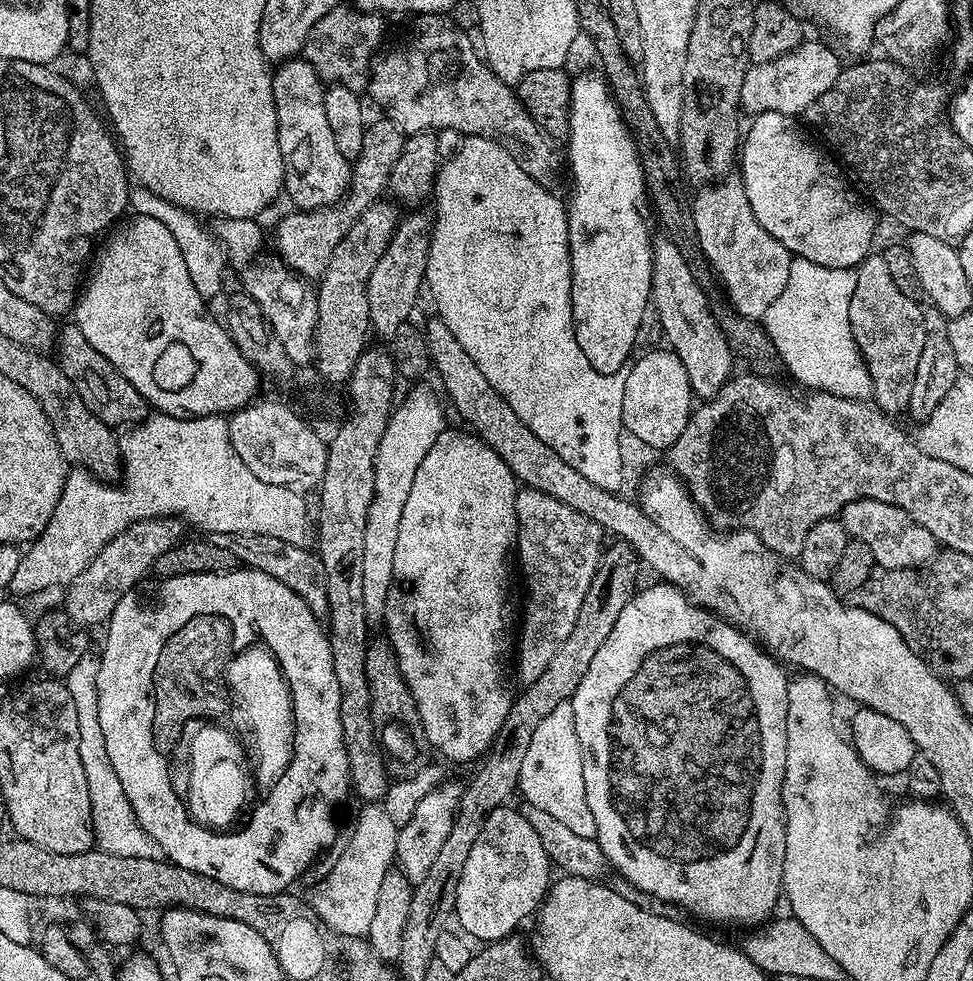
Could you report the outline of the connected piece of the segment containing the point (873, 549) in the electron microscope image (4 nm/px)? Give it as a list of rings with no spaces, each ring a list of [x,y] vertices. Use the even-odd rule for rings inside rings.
[[[855,500],[850,502],[838,519],[851,539],[866,542],[870,554],[874,554],[877,565],[882,568],[923,568],[932,563],[938,555],[938,542],[926,526],[914,522],[906,510],[890,506],[890,502],[877,500]]]

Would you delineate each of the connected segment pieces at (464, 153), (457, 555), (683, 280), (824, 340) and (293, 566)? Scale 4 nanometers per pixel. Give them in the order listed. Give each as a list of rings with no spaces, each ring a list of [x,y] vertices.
[[[469,136],[463,141],[464,145],[441,163],[440,170],[436,174],[436,186],[434,189],[434,201],[436,200],[436,212],[432,221],[432,241],[430,242],[430,254],[426,266],[427,291],[432,291],[432,300],[436,303],[435,310],[442,322],[450,328],[451,334],[462,344],[466,354],[474,360],[482,374],[486,376],[487,382],[504,401],[518,414],[518,418],[534,435],[542,442],[556,444],[556,452],[564,452],[564,460],[578,474],[590,478],[594,486],[602,486],[602,490],[619,493],[620,487],[624,484],[624,466],[626,456],[616,456],[616,451],[622,447],[622,433],[616,428],[616,424],[622,422],[622,400],[554,400],[556,390],[556,368],[562,368],[564,364],[580,364],[580,349],[572,352],[572,343],[576,340],[576,331],[571,324],[564,328],[564,320],[572,320],[572,267],[570,266],[570,246],[568,245],[568,213],[563,199],[560,200],[543,184],[539,184],[501,144],[495,140],[488,140],[485,136]]]
[[[441,430],[438,434],[438,438],[434,438],[434,446],[430,446],[430,450],[426,450],[426,458],[422,458],[422,462],[414,474],[414,482],[410,482],[406,506],[402,506],[402,510],[400,511],[400,521],[398,522],[398,546],[394,546],[394,574],[392,575],[390,594],[386,598],[382,624],[385,624],[385,626],[388,627],[386,639],[388,643],[392,645],[394,654],[398,658],[398,666],[400,667],[400,673],[404,675],[404,681],[408,683],[410,690],[416,699],[416,709],[422,718],[422,726],[426,730],[426,738],[428,739],[429,745],[431,745],[435,751],[437,748],[437,750],[448,760],[473,760],[473,762],[476,762],[492,747],[492,743],[498,734],[498,730],[502,730],[502,722],[506,722],[506,714],[510,714],[510,706],[514,699],[512,684],[508,681],[508,672],[504,669],[504,664],[500,660],[506,659],[508,655],[509,659],[514,652],[514,624],[511,624],[512,608],[508,605],[508,555],[510,557],[513,555],[516,542],[516,511],[514,510],[514,502],[516,501],[516,493],[518,491],[518,481],[515,474],[510,470],[510,466],[506,466],[506,462],[502,462],[502,458],[498,458],[496,451],[494,451],[485,440],[480,439],[479,436],[473,434],[471,431],[463,431],[464,432],[448,432],[448,430]]]
[[[660,234],[653,239],[650,308],[653,313],[656,311],[656,316],[660,319],[660,328],[668,339],[667,347],[678,354],[678,358],[682,358],[682,366],[686,366],[693,397],[703,402],[713,400],[726,381],[732,379],[734,353],[712,316],[710,296],[700,289],[698,282],[690,274],[690,266],[686,264],[684,255],[676,241],[668,235]]]
[[[793,259],[786,290],[782,290],[778,298],[774,298],[770,310],[766,310],[762,318],[762,325],[772,340],[779,363],[782,362],[788,367],[789,374],[798,383],[808,387],[805,389],[867,401],[872,396],[872,378],[850,326],[850,298],[854,294],[855,285],[856,273],[851,268],[818,266],[818,262]]]
[[[211,533],[214,546],[228,548],[236,555],[237,561],[254,566],[262,574],[270,574],[270,578],[278,578],[284,588],[294,590],[306,606],[317,618],[327,617],[328,587],[326,586],[326,570],[322,566],[319,555],[311,547],[299,548],[290,542],[282,542],[282,538],[269,536],[227,536],[226,534]]]

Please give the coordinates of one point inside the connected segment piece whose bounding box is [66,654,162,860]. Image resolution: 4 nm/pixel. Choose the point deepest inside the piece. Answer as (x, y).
(117, 830)

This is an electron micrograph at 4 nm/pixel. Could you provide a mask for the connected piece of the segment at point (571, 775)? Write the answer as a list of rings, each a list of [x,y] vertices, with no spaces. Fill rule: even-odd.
[[[571,703],[558,706],[555,710],[550,710],[550,714],[546,714],[546,718],[542,718],[538,730],[534,730],[534,738],[530,738],[530,747],[527,748],[526,759],[522,762],[518,792],[519,795],[525,796],[523,799],[527,803],[538,806],[538,810],[546,810],[546,814],[551,814],[553,818],[558,818],[558,822],[570,826],[570,830],[574,830],[574,834],[582,834],[582,838],[593,838],[596,834],[596,827],[594,818],[588,813],[586,782],[582,774],[583,761],[584,751],[580,749],[578,742]]]

